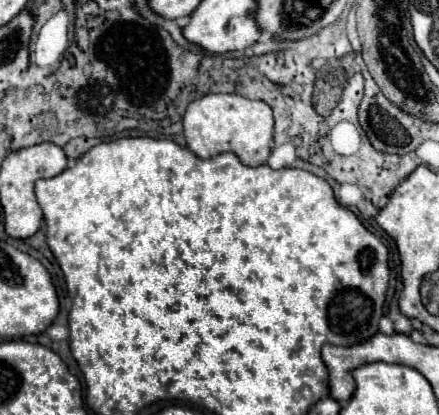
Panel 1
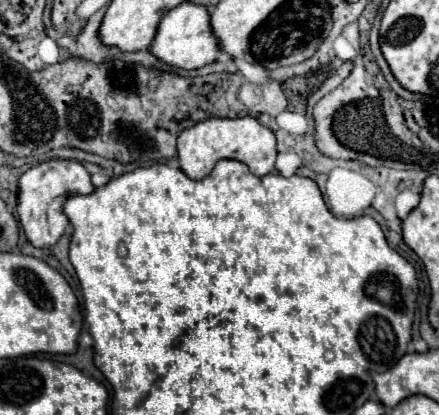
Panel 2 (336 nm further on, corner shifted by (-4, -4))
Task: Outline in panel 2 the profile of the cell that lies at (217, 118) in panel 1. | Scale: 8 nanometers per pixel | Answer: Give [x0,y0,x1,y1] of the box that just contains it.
[178,116,276,180]

